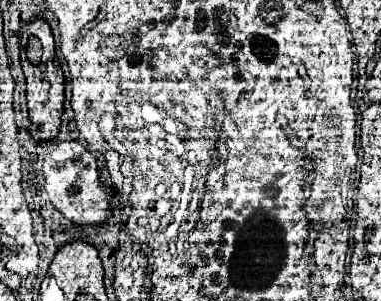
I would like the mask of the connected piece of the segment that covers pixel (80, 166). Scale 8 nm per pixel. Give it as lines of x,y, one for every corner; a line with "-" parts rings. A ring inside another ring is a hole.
56,138
44,143
38,146
48,148
48,156
44,160
44,176
46,176
44,188
46,188
46,192
38,192
38,194
40,196
44,194
52,202
50,206
54,206
54,210
44,212
46,216
42,216
42,220
46,220
46,226
54,228
54,230
60,228
58,210
70,222
74,222
78,226
102,226
102,224
106,224
108,216
110,216
110,198
108,198
106,190
102,188
96,158
78,142
62,142

